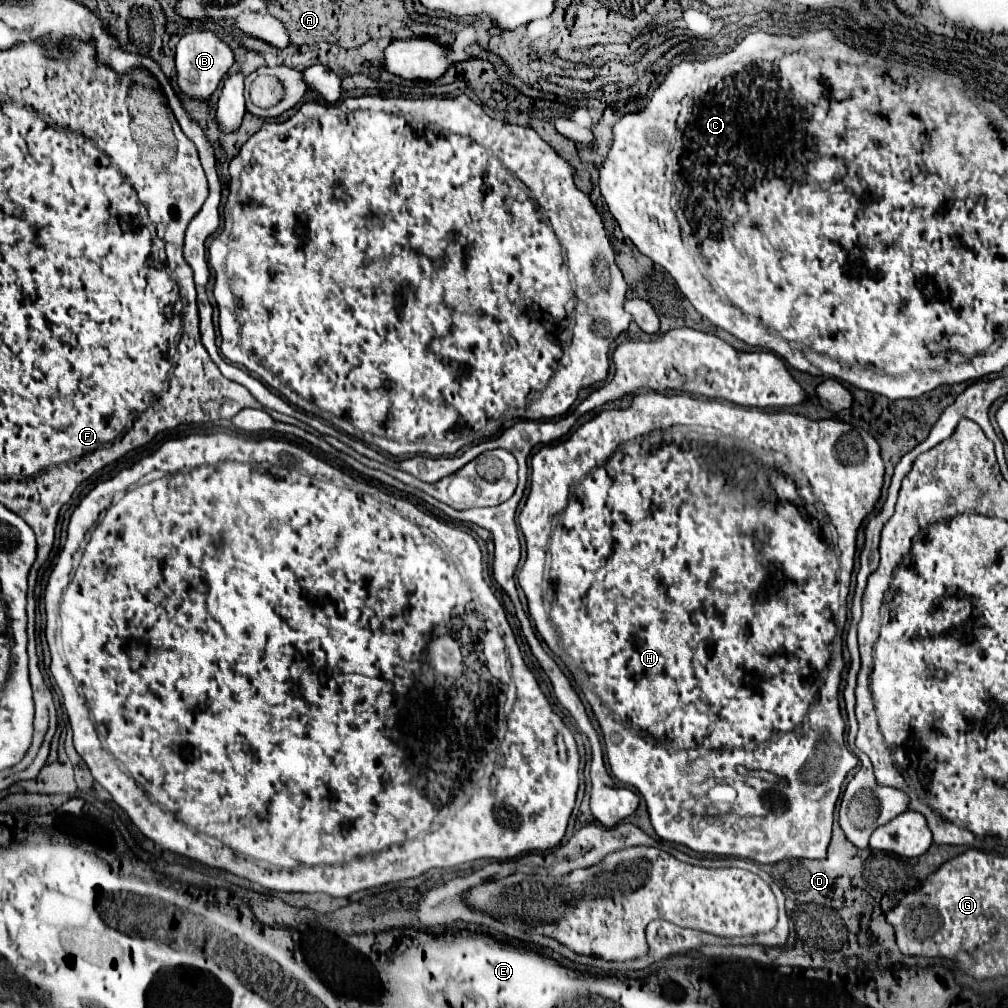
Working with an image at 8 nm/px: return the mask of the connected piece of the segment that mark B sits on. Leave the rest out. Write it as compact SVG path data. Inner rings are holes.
M199 30L189 32L179 40L175 60L177 60L179 88L197 100L205 100L217 90L219 82L233 66L233 50L219 38L215 30Z

